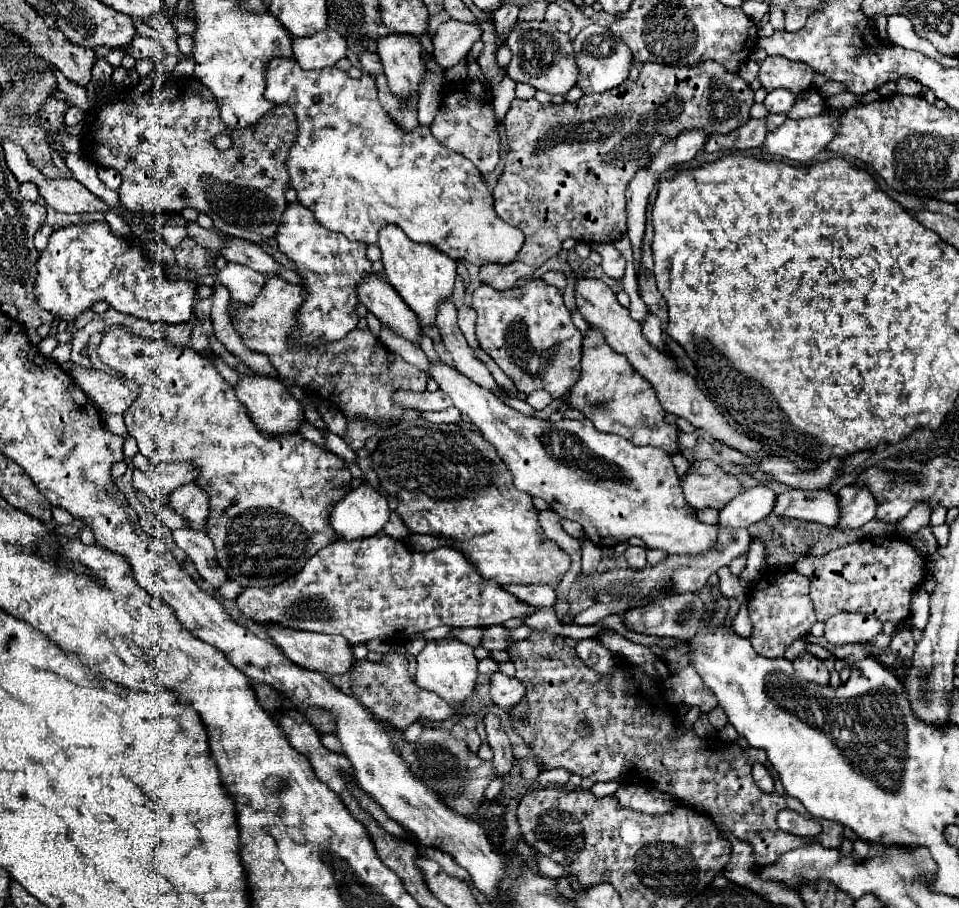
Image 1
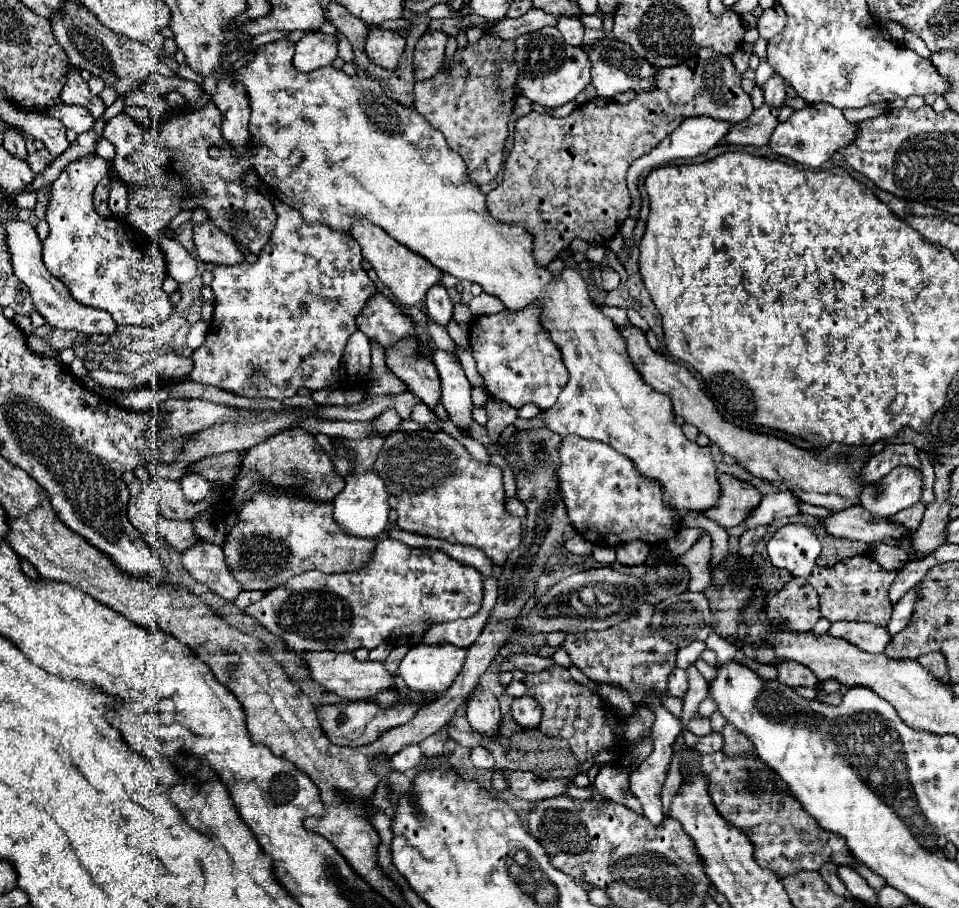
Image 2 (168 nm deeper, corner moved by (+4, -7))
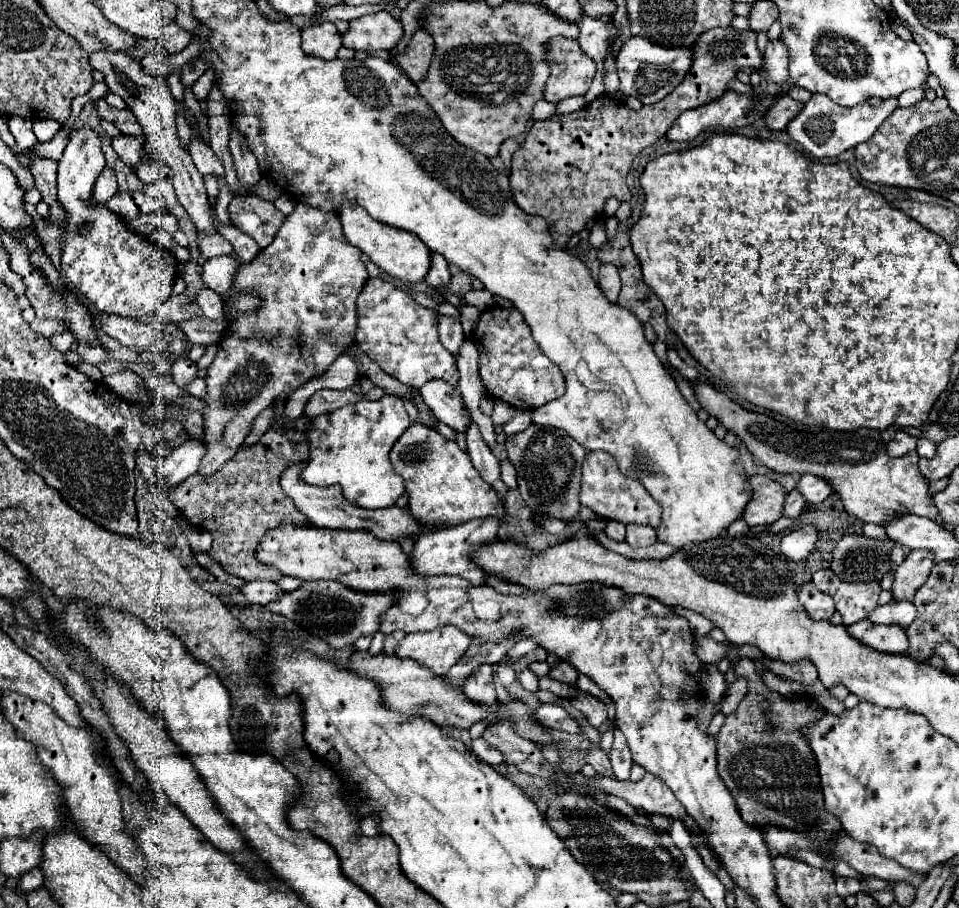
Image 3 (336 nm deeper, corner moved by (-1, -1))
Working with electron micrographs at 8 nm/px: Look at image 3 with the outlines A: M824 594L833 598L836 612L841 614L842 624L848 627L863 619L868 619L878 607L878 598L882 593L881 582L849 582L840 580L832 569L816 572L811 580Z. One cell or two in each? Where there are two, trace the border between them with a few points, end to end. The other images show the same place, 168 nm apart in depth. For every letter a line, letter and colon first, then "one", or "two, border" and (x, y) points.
A: one

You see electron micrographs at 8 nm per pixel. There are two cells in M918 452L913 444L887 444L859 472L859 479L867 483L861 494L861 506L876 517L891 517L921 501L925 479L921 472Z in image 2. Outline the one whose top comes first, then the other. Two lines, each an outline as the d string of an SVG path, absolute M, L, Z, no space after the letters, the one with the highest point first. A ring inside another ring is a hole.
M910 443L887 444L880 453L871 456L862 471L859 472L859 479L867 484L875 484L897 466L921 469L918 452L919 450Z
M897 466L880 482L867 484L861 506L876 517L891 517L921 501L925 479L921 469Z

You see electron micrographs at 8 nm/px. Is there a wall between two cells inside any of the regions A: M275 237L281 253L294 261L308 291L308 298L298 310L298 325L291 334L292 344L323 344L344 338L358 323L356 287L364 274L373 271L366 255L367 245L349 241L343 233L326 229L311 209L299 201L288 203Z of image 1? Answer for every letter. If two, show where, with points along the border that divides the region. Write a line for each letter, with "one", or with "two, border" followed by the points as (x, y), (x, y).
A: one

